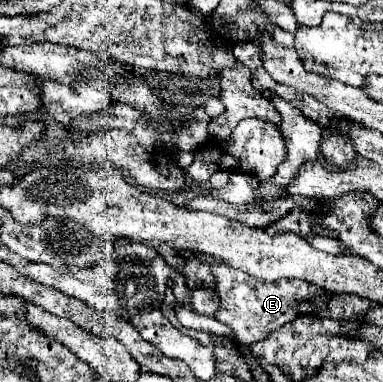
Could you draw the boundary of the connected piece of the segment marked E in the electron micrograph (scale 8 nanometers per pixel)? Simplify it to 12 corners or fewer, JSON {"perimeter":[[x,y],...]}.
{"perimeter":[[214,263],[216,319],[244,345],[266,339],[330,291],[302,279],[262,283]]}

